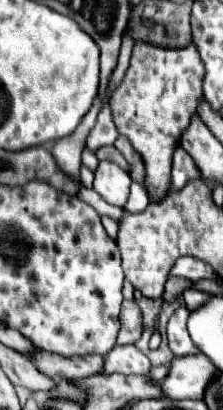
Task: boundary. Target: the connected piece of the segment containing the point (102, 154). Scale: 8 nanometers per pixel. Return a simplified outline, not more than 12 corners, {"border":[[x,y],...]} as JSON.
{"border":[[115,146],[99,148],[99,160],[113,160],[127,170],[127,162]]}

